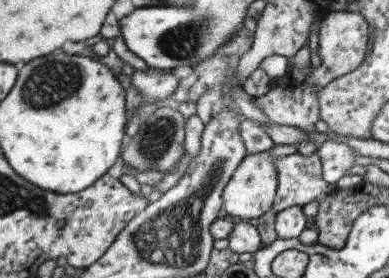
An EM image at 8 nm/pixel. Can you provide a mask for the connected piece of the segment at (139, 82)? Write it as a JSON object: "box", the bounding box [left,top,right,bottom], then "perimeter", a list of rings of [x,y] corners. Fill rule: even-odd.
{"box":[129,67,178,103],"perimeter":[[[148,67],[135,70],[129,76],[131,84],[138,91],[138,96],[147,103],[153,103],[169,97],[177,88],[178,79],[168,70]]]}

